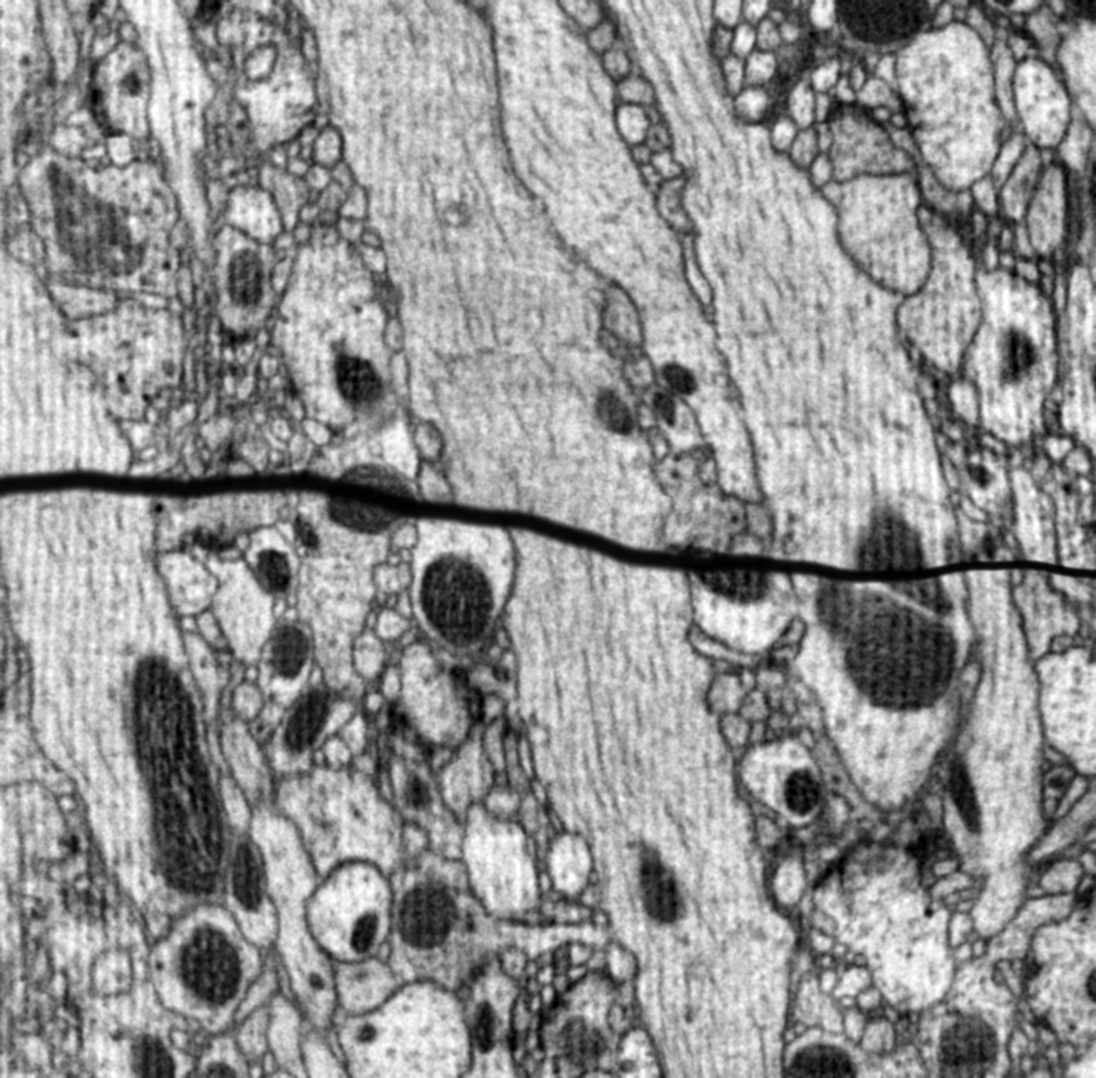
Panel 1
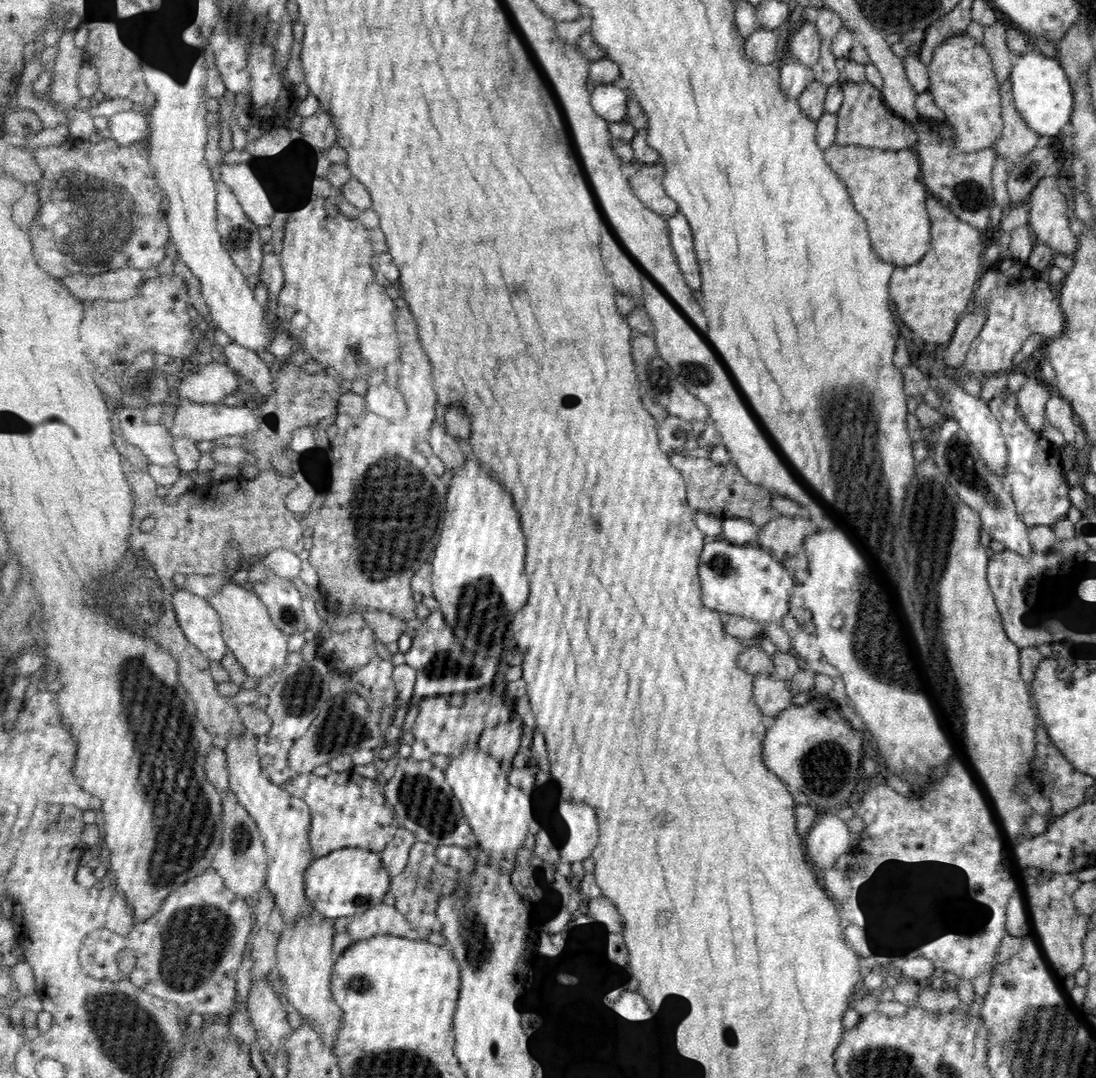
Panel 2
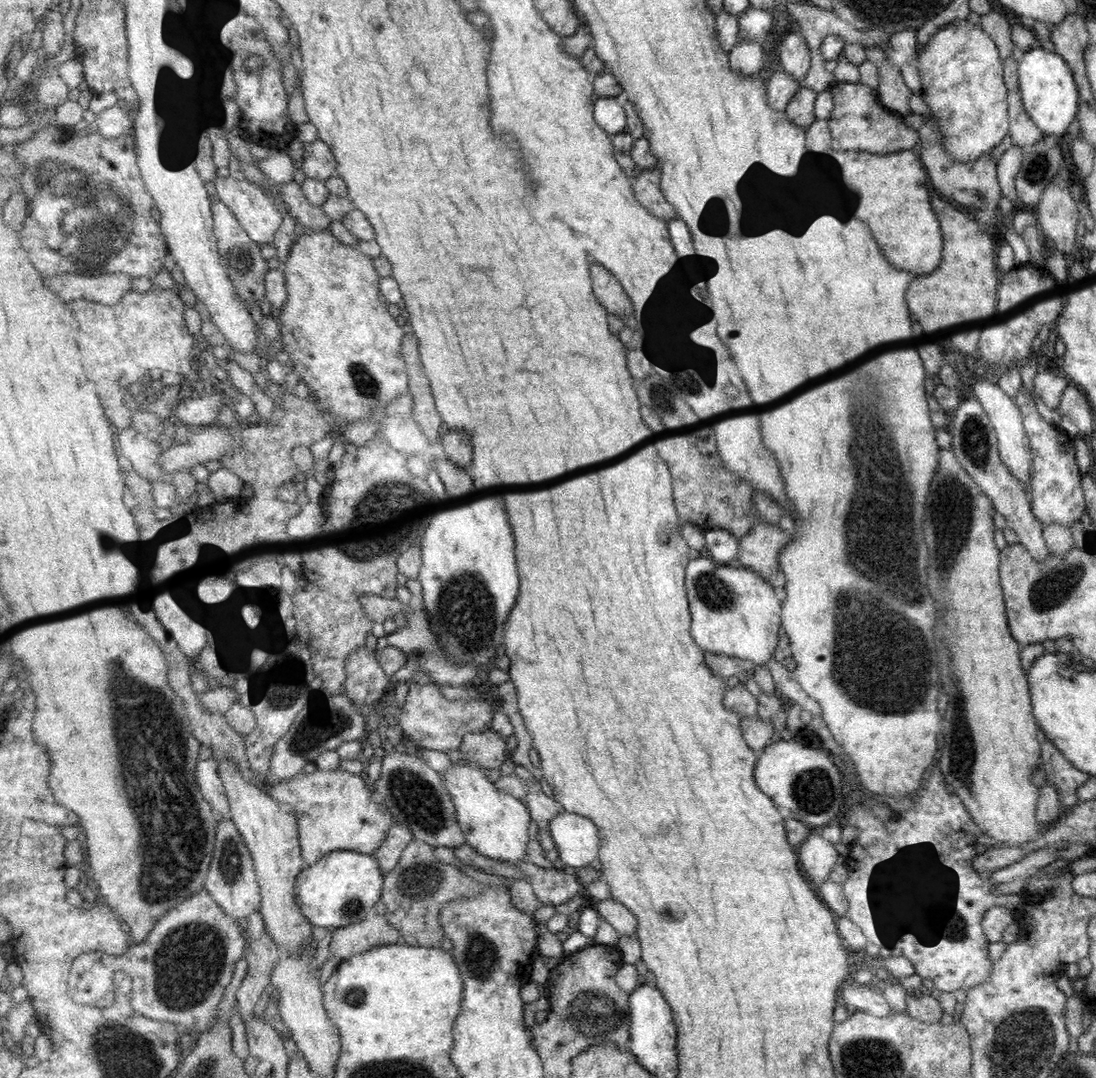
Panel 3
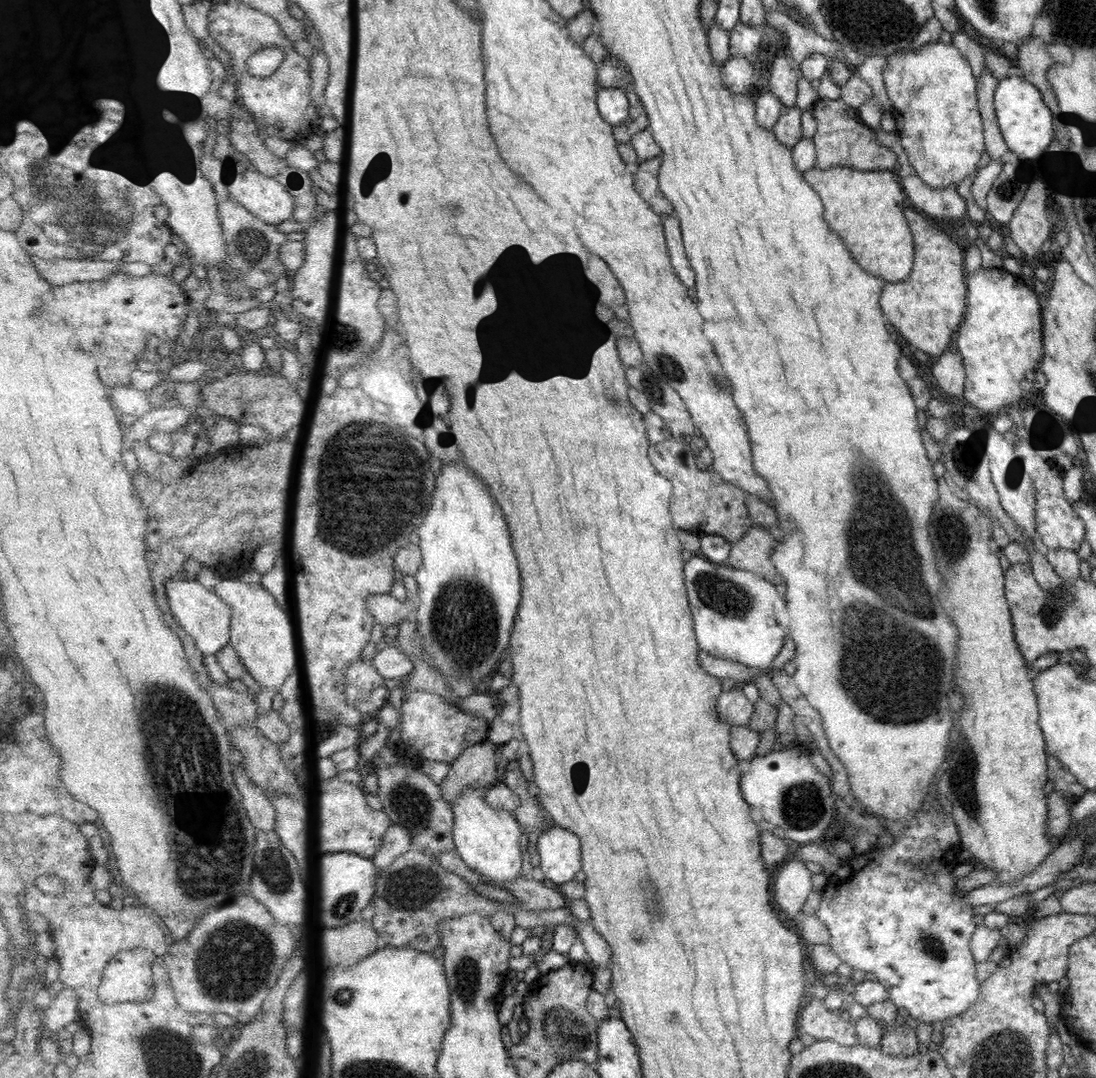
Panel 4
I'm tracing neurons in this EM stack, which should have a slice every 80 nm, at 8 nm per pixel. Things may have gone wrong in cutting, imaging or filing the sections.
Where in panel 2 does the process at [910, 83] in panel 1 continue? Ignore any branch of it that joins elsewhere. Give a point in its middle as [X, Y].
[961, 77]

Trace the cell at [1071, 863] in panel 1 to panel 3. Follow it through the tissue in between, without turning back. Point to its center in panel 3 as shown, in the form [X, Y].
[1094, 885]

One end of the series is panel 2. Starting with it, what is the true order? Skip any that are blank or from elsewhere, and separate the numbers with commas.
2, 3, 4, 1

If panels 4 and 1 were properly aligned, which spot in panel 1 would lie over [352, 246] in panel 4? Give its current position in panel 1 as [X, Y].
[366, 262]

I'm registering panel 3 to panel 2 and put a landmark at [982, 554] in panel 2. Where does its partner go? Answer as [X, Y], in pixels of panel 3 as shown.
[995, 548]

